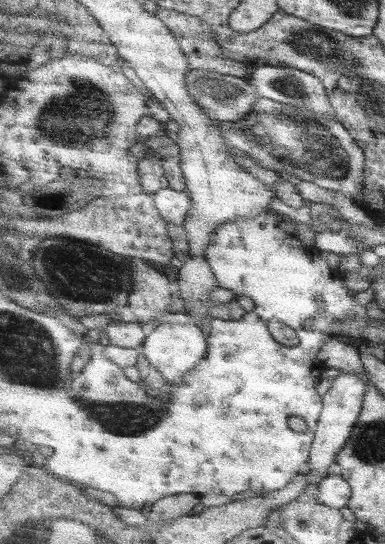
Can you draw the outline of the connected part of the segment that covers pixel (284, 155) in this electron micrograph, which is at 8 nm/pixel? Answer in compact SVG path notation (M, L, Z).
M262 96L258 98L254 109L243 120L225 122L217 120L222 135L232 149L240 149L250 157L258 159L266 170L276 170L276 172L296 175L296 177L300 177L304 181L317 183L320 187L344 192L346 195L356 199L356 201L360 196L364 195L367 154L363 146L356 141L351 131L342 122L336 118L320 116L315 111L305 107L280 103L272 98Z

